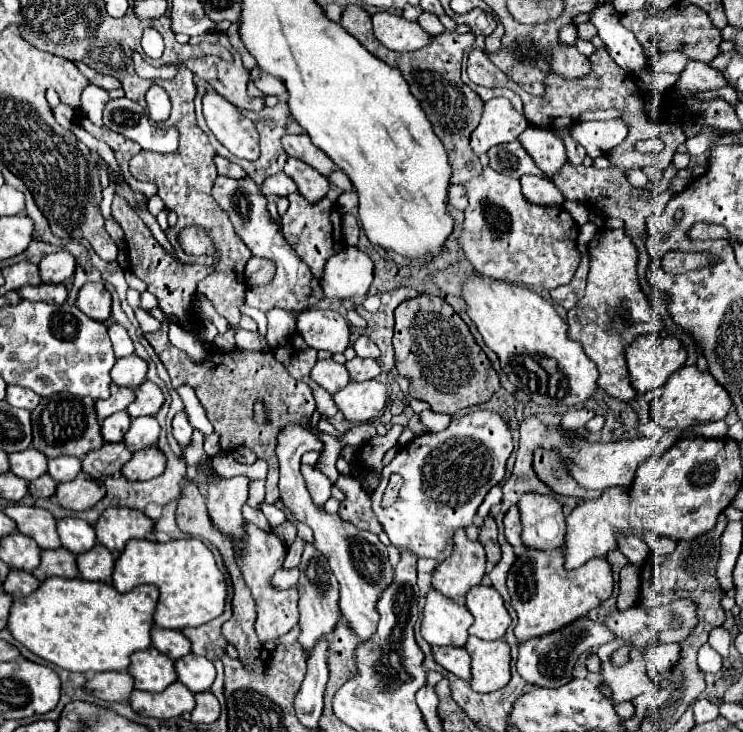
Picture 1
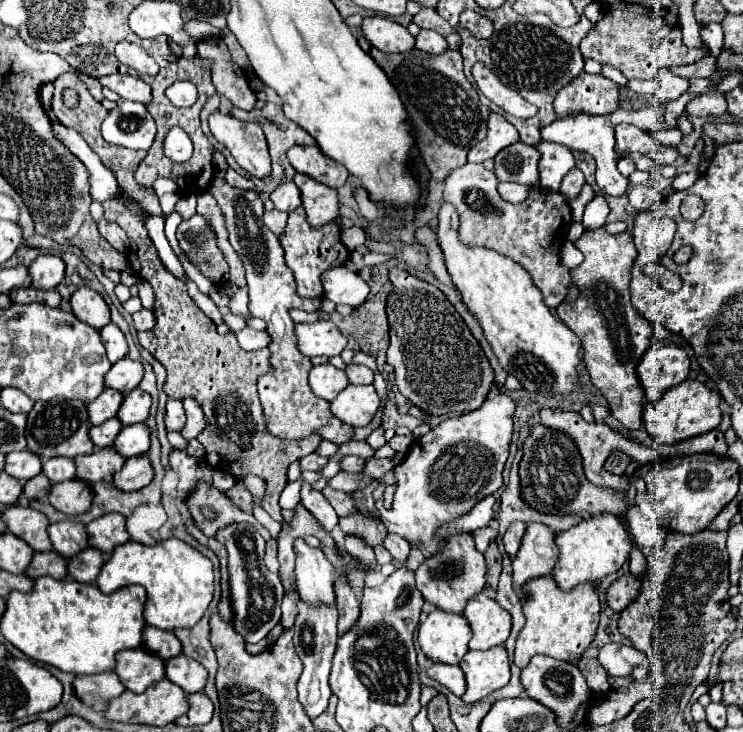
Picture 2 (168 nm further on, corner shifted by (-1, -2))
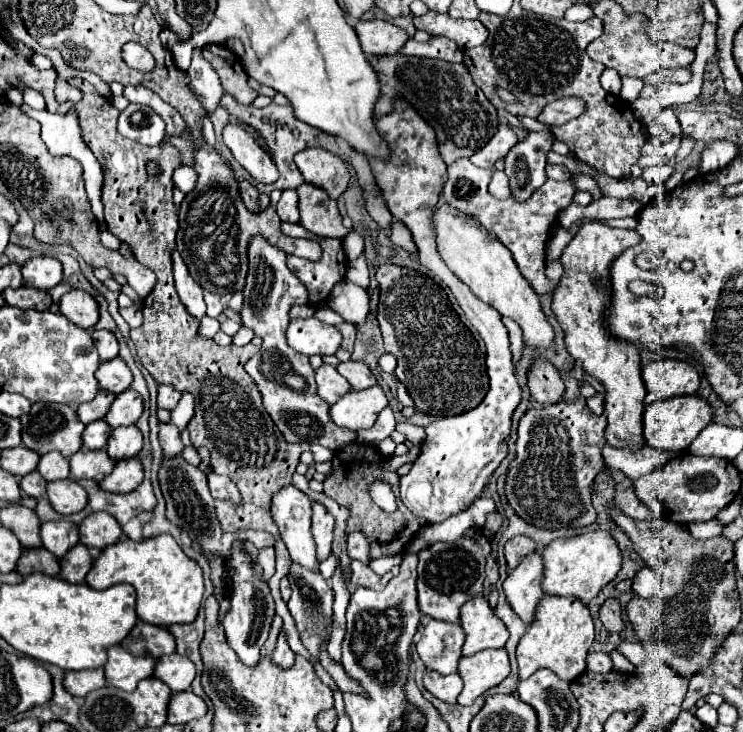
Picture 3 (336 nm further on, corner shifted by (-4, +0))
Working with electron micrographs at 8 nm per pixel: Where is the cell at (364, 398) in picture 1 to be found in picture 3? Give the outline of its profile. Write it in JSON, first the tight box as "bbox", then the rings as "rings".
{"bbox":[331,385,387,431],"rings":[[[379,385],[365,391],[349,391],[331,409],[331,421],[351,431],[369,429],[377,421],[377,415],[387,407],[387,397]]]}

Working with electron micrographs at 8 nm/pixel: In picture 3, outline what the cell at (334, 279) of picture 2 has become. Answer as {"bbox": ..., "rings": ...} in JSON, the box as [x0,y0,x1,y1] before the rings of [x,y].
{"bbox":[329,281,369,323],"rings":[[[339,281],[333,293],[329,295],[329,307],[339,313],[347,323],[365,323],[369,315],[369,295],[363,287],[351,281]]]}

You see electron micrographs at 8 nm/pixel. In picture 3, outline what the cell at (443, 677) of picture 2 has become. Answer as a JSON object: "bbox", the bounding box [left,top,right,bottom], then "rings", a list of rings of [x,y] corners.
{"bbox":[423,669,463,703],"rings":[[[431,669],[425,671],[423,685],[431,695],[435,695],[437,699],[441,699],[445,703],[457,703],[457,695],[463,689],[461,677],[457,677],[457,673],[449,675],[449,677],[441,677],[439,673],[433,673]]]}

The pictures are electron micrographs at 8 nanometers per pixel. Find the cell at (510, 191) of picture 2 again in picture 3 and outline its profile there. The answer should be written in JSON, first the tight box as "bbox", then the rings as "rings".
{"bbox":[489,171,511,199],"rings":[[[493,171],[491,183],[489,183],[489,193],[497,199],[509,199],[511,197],[509,181],[507,181],[507,175],[503,171]]]}

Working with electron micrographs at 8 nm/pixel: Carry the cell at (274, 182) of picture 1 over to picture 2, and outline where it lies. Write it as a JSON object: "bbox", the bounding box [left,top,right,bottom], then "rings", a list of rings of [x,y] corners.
{"bbox":[270,181,300,211],"rings":[[[286,181],[270,193],[270,201],[278,211],[292,211],[300,205],[300,191],[294,181]]]}

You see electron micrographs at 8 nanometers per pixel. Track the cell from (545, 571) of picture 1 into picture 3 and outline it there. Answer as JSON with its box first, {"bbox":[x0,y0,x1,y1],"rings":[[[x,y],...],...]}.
{"bbox":[517,597,593,681],"rings":[[[543,597],[537,607],[537,621],[527,627],[527,633],[517,645],[519,681],[531,677],[539,669],[553,671],[563,681],[573,681],[585,671],[585,657],[593,643],[593,621],[585,603],[575,597]]]}

